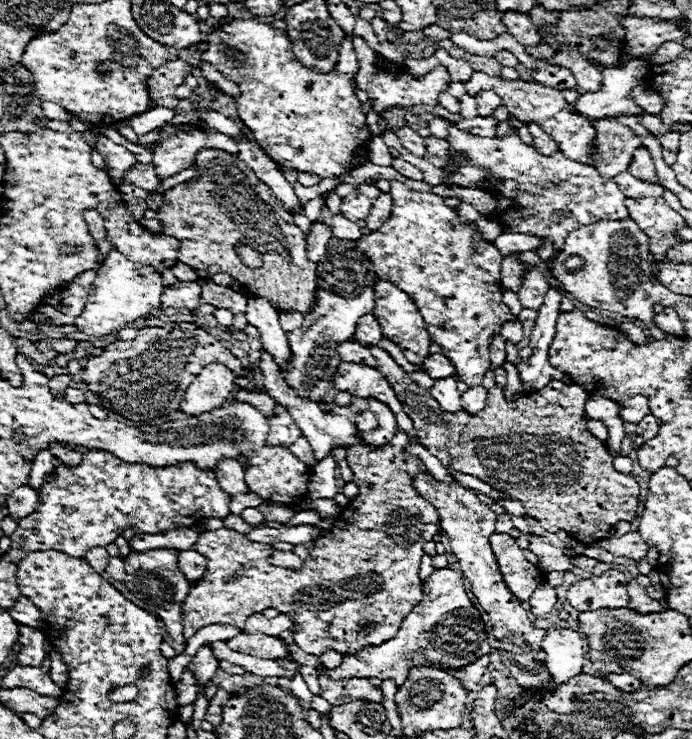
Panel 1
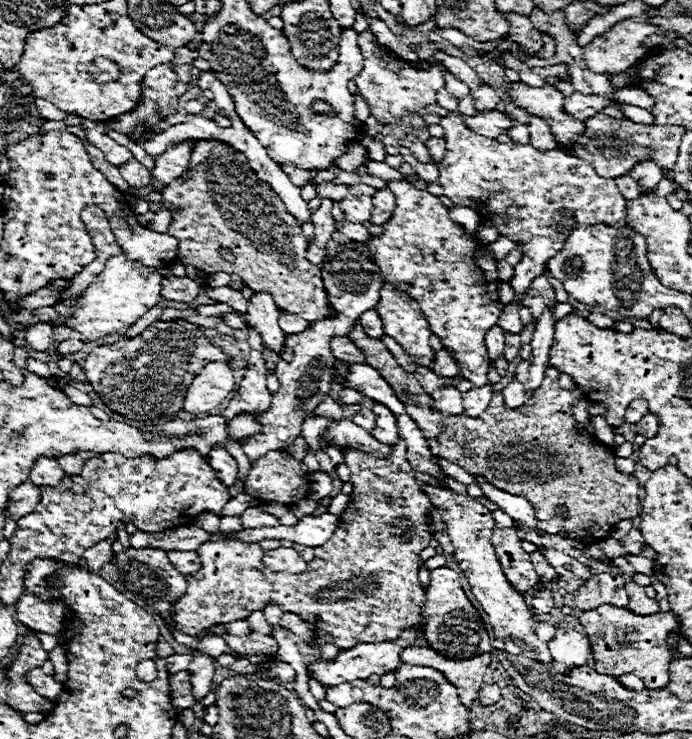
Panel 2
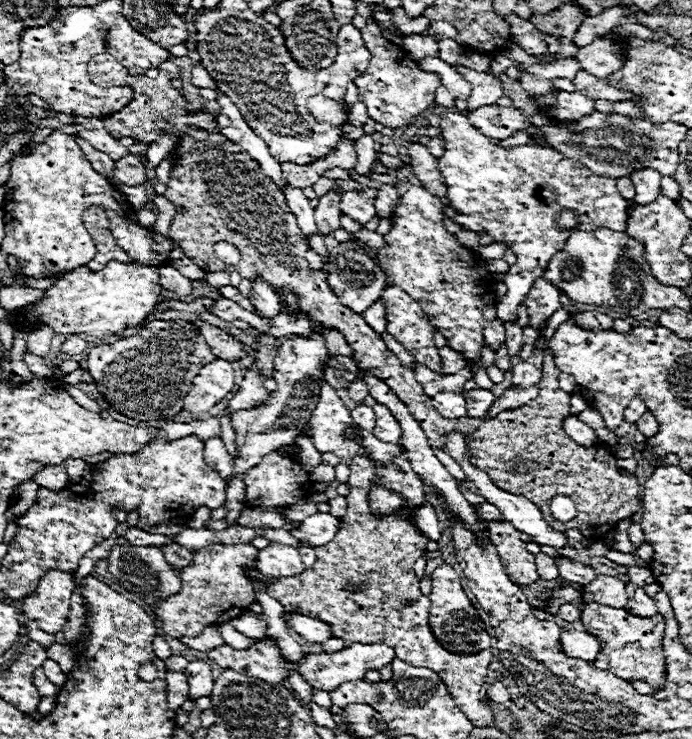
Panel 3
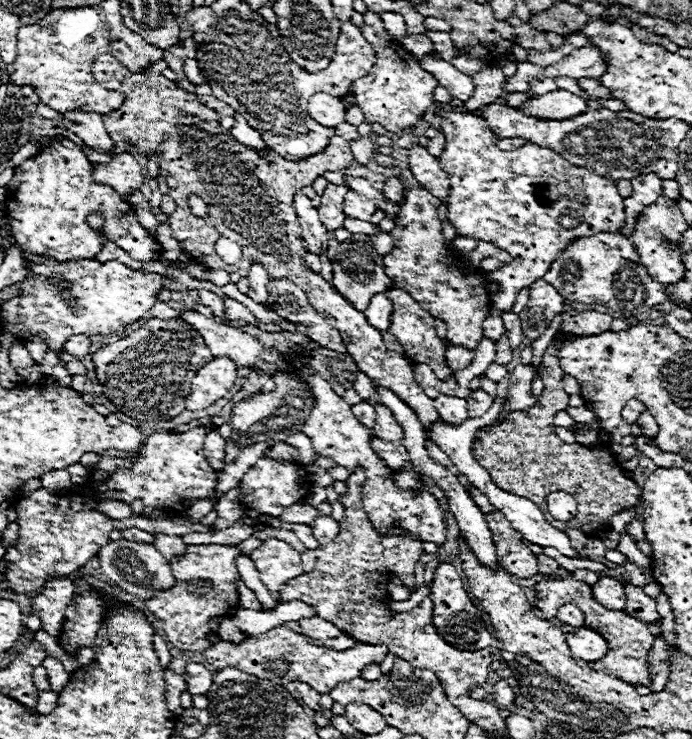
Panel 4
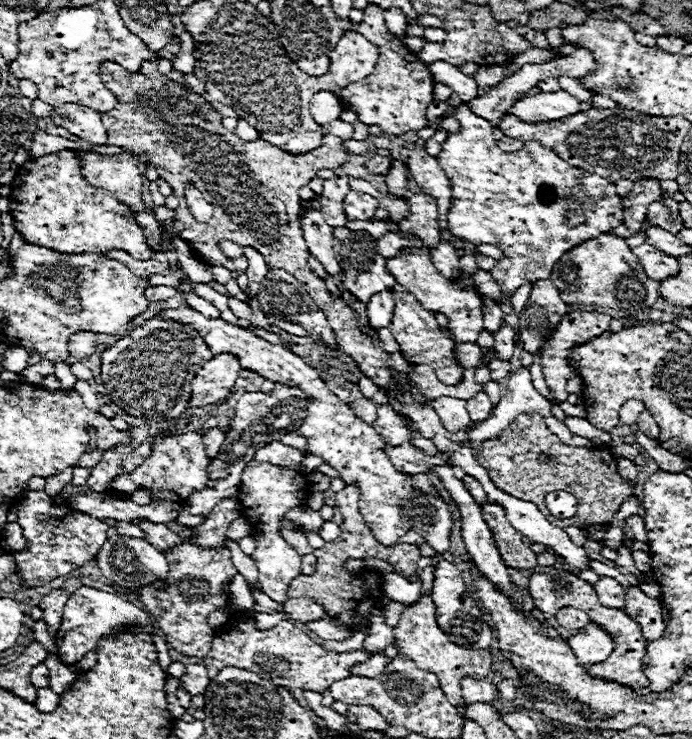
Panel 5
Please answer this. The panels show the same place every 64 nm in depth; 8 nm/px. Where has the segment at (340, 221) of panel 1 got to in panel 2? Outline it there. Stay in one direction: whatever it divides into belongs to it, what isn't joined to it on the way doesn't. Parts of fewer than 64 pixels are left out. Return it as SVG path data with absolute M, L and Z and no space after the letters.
M348 220L336 222L336 230L342 232L346 238L356 240L356 242L366 242L366 240L370 238L368 230L366 230L362 224L352 224L352 222L348 222Z

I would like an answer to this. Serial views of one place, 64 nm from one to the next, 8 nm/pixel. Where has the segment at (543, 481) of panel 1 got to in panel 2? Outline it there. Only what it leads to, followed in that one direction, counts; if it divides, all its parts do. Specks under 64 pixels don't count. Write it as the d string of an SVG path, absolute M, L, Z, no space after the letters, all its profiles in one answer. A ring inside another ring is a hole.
M358 322L348 338L366 354L368 364L392 384L392 390L404 400L404 406L412 406L408 414L420 424L434 456L446 458L470 474L484 476L492 486L504 492L524 496L532 504L542 530L550 534L558 534L560 530L576 532L584 544L594 544L604 540L616 522L632 520L640 514L638 480L616 470L614 452L608 446L604 448L592 438L578 436L572 406L574 400L584 398L584 392L580 388L564 390L558 384L558 370L552 366L548 366L546 378L534 396L518 408L506 408L502 392L494 390L492 404L478 418L464 414L444 416L436 410L432 396L414 380L412 372L400 368L386 346L380 340L368 338ZM560 504L568 508L566 518L556 512Z

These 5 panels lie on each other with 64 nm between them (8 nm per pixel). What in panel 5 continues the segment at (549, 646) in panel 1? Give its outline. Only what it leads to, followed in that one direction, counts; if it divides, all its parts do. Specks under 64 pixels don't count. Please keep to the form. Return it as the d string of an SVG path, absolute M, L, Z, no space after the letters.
M584 626L576 636L568 638L568 644L580 664L596 664L610 656L614 650L612 638L598 626Z

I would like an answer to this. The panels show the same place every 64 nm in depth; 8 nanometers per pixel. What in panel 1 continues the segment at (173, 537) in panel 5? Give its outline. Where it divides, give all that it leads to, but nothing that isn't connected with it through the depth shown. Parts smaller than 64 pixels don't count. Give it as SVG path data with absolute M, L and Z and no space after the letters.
M182 550L178 554L178 564L180 570L188 576L188 580L192 580L192 584L194 580L200 580L202 574L206 572L206 558L194 550Z

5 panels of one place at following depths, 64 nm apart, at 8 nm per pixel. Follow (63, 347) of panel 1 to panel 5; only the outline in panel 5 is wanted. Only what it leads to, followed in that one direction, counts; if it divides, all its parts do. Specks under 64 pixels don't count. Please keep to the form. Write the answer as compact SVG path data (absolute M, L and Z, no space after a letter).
M76 332L76 334L70 336L70 342L68 342L70 356L86 358L86 356L94 354L94 350L96 350L96 334L92 334L92 332Z

